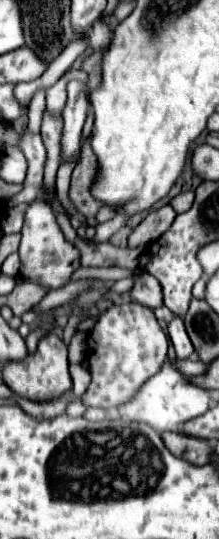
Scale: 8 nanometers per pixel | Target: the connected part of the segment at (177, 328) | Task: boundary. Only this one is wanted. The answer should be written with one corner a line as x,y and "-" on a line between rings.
174,316
174,320
168,324
168,336
170,336
170,340
174,344
174,350
176,350
176,356
180,360
188,358
194,352
192,342
190,342
190,338
186,334
186,328
184,328
184,318
182,316

